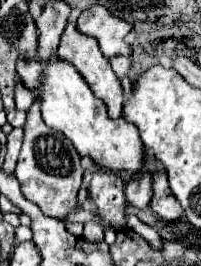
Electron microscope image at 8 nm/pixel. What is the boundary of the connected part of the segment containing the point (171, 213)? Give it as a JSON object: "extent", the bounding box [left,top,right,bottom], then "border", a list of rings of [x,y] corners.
{"extent":[150,174,184,220],"border":[[[154,174],[154,180],[152,180],[152,186],[154,186],[154,196],[152,196],[152,202],[150,202],[150,208],[164,220],[178,220],[182,218],[184,210],[180,206],[180,202],[174,198],[170,186],[168,186],[168,178],[166,174]]]}

